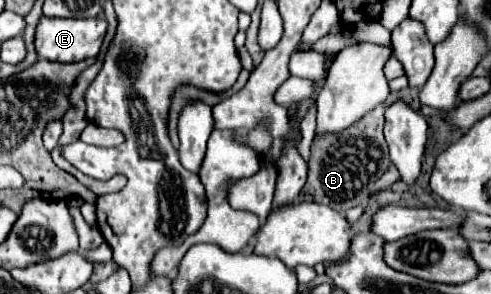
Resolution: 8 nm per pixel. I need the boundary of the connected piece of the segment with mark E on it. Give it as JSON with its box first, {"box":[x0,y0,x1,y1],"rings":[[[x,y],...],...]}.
{"box":[35,17,107,63],"rings":[[[41,17],[35,33],[35,47],[39,57],[61,63],[77,63],[89,57],[97,57],[107,31],[105,19],[49,19]]]}

